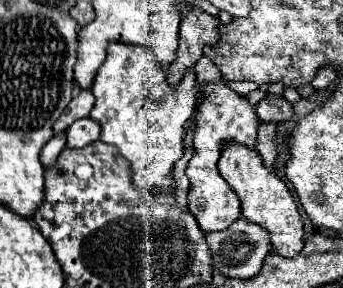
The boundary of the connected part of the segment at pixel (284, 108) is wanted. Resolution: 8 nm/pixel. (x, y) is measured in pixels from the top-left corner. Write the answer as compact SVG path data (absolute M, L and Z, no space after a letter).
M269 93L263 101L259 101L257 115L259 115L261 121L279 123L279 121L285 121L285 119L291 117L291 105L287 103L285 97Z

